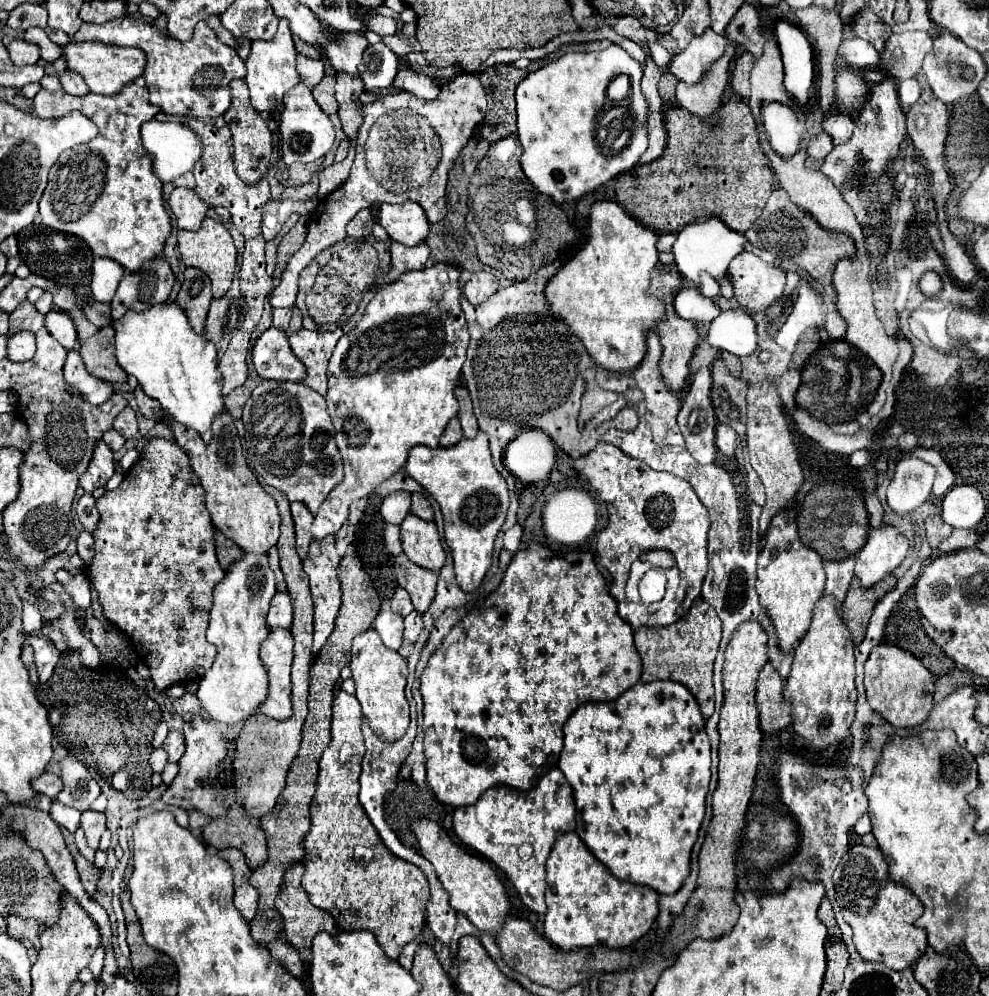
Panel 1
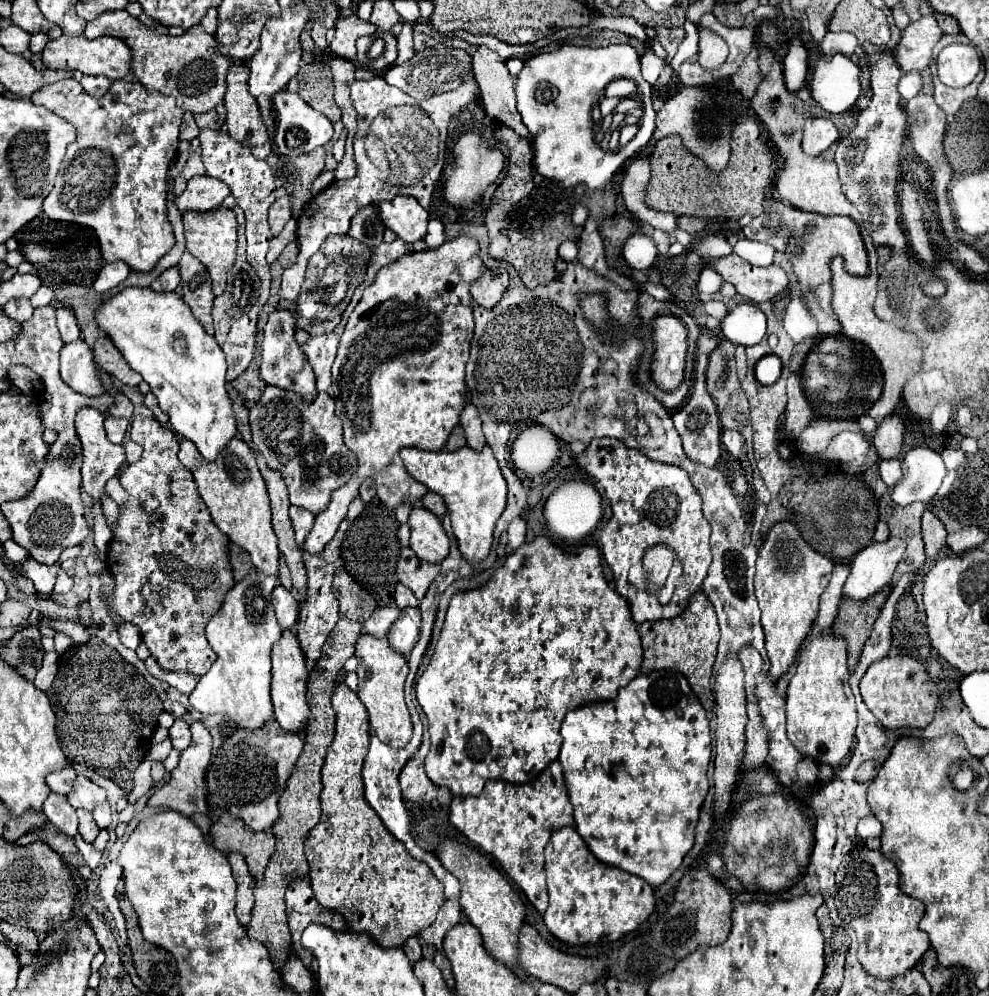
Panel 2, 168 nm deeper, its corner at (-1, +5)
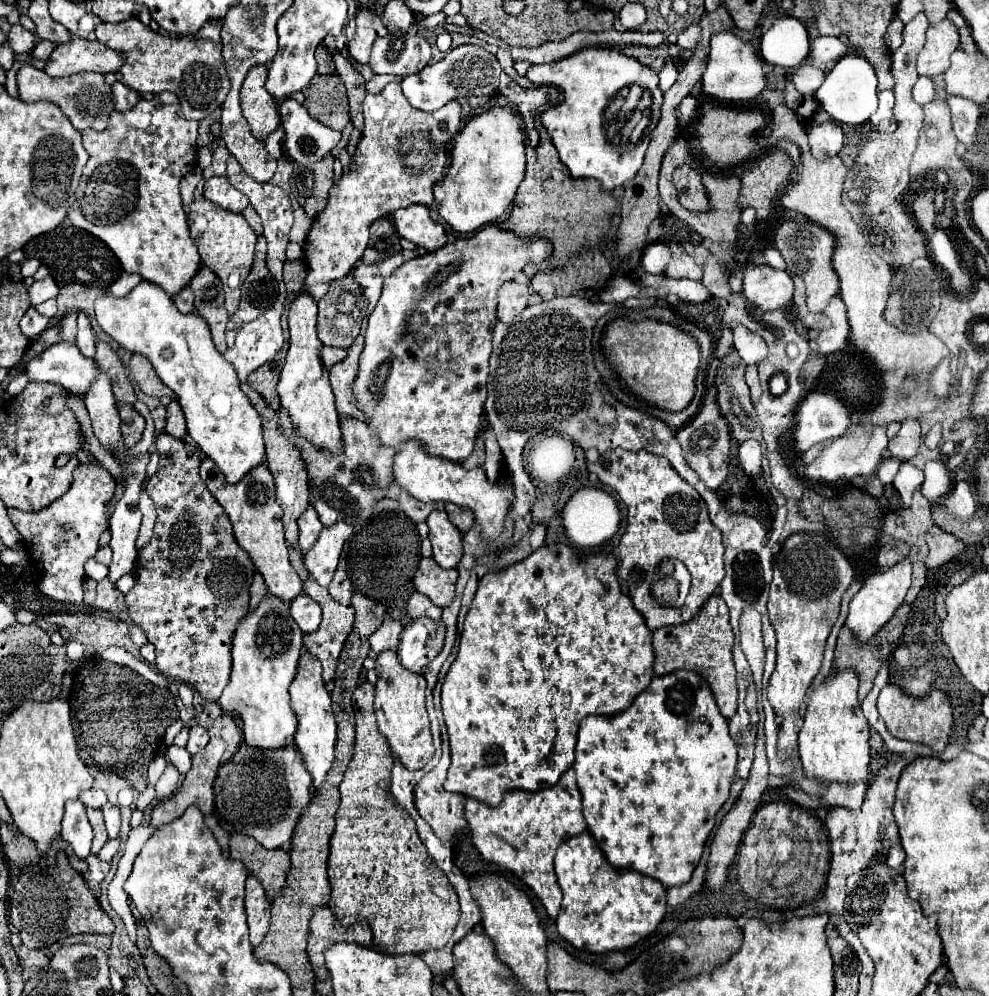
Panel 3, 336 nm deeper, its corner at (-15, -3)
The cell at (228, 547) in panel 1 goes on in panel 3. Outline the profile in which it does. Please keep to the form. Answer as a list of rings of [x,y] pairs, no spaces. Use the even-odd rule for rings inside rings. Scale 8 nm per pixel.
[[[257,572],[255,576],[253,576],[253,584],[251,584],[251,588],[249,588],[249,594],[251,594],[251,610],[261,602],[261,598],[267,594],[267,586],[265,586],[265,580],[263,580],[263,576]]]

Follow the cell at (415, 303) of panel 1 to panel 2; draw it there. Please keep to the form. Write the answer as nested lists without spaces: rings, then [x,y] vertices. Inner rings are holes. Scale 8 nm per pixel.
[[[457,236],[453,240],[445,240],[437,248],[411,252],[397,258],[381,268],[373,284],[365,288],[361,302],[349,316],[333,364],[333,398],[337,404],[335,414],[343,422],[347,448],[357,454],[357,478],[351,478],[351,482],[337,488],[329,506],[315,516],[315,524],[303,544],[309,554],[321,554],[325,544],[335,536],[339,522],[347,516],[349,502],[359,494],[359,486],[365,478],[375,478],[405,446],[441,450],[451,430],[459,424],[459,414],[467,404],[465,364],[469,360],[469,344],[475,324],[469,288],[485,270],[487,268],[479,258],[479,240]]]

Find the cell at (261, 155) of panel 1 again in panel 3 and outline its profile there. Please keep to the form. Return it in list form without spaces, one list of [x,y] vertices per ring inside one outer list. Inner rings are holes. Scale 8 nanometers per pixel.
[[[255,66],[249,70],[241,88],[241,108],[243,116],[257,140],[265,140],[271,132],[279,128],[277,102],[265,90],[267,68]]]

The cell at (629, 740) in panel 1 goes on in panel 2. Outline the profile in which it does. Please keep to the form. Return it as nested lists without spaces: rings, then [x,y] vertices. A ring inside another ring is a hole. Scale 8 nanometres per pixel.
[[[675,670],[639,674],[619,690],[615,700],[569,710],[561,726],[561,736],[563,746],[559,762],[573,804],[575,828],[581,838],[597,860],[631,872],[647,880],[653,888],[661,886],[693,848],[695,824],[709,790],[709,720],[687,678]]]

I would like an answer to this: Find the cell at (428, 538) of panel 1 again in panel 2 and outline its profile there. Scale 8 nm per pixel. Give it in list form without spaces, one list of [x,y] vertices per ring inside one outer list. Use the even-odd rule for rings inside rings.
[[[413,508],[409,516],[411,548],[417,558],[425,562],[441,562],[449,554],[449,538],[441,526],[441,520],[425,508]]]

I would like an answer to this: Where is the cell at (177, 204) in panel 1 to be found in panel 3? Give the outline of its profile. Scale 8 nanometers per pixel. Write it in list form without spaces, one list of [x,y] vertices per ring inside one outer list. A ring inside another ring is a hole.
[[[225,176],[209,178],[205,182],[203,196],[207,200],[211,200],[213,204],[217,204],[217,206],[221,206],[225,210],[231,210],[231,212],[241,212],[249,204],[247,196],[243,196],[239,190],[235,190]]]

